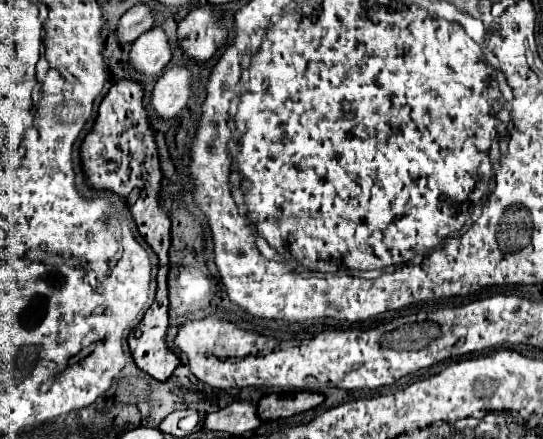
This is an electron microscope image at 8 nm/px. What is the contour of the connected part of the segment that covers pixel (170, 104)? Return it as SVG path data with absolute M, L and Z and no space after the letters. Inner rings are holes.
M174 66L166 70L152 92L152 106L164 120L176 116L192 96L192 72L188 66Z

